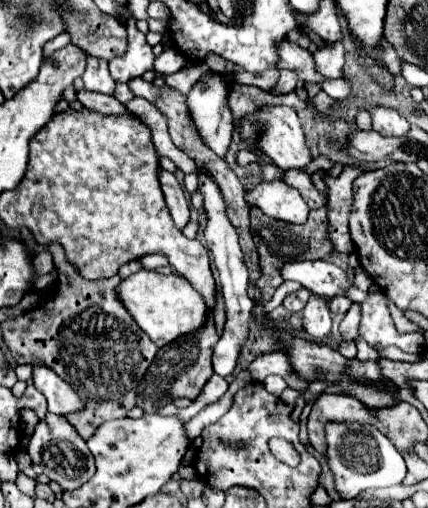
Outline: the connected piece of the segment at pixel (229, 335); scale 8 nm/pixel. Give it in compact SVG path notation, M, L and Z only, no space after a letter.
M199 172L199 180L201 180L201 190L205 194L205 212L207 212L207 226L205 226L205 242L207 249L213 258L215 258L215 266L219 270L219 278L221 278L221 292L223 292L223 300L225 300L225 308L227 308L227 324L223 328L223 334L219 338L219 342L213 348L213 370L215 374L227 378L233 374L235 364L237 364L237 356L243 348L243 344L247 342L247 332L249 332L249 314L253 308L253 300L247 296L247 282L249 282L249 274L247 274L247 266L243 262L243 252L239 248L237 242L237 232L233 230L233 224L227 218L225 212L225 202L221 198L221 192L217 188L217 184Z

